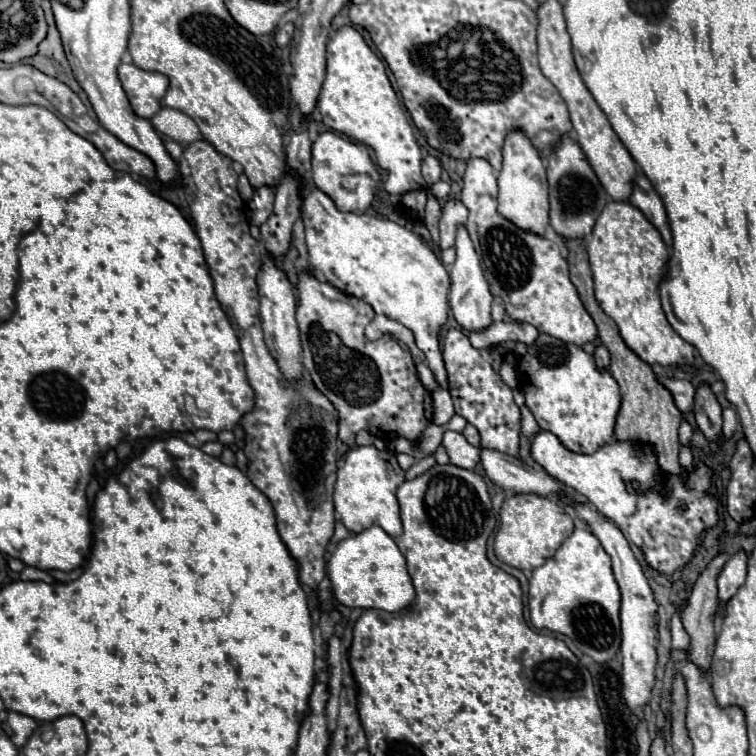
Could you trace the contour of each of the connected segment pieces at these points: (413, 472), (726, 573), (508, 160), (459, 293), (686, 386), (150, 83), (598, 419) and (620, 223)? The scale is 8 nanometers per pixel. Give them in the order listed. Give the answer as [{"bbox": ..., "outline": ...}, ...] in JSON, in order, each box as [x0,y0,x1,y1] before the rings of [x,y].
[{"bbox":[407,455,435,479],"outline":[[[431,455],[431,457],[423,457],[421,461],[413,463],[411,469],[407,469],[407,479],[415,479],[415,477],[419,477],[419,475],[425,473],[433,463],[435,463],[435,457],[433,457],[433,455]]]},{"bbox":[717,551,747,603],"outline":[[[737,551],[735,555],[729,557],[729,561],[725,563],[717,583],[719,583],[719,601],[727,603],[727,599],[731,599],[737,589],[743,585],[747,575],[747,553],[745,551]]]},{"bbox":[499,129,549,235],"outline":[[[521,129],[507,133],[503,143],[503,167],[499,171],[499,213],[515,223],[517,227],[543,235],[549,225],[549,197],[547,197],[547,177],[543,159]]]},{"bbox":[449,225,493,331],"outline":[[[459,225],[459,229],[457,229],[455,249],[457,249],[457,261],[453,263],[453,267],[449,271],[449,277],[451,277],[449,305],[451,305],[451,311],[453,311],[457,323],[463,329],[469,329],[469,331],[473,331],[473,329],[485,329],[485,327],[489,327],[493,323],[493,319],[491,319],[491,301],[493,301],[493,295],[489,291],[489,285],[487,285],[487,279],[483,275],[483,267],[481,267],[479,255],[473,249],[473,243],[469,239],[469,233],[467,233],[465,225]]]},{"bbox":[659,377,695,413],"outline":[[[659,377],[659,381],[673,393],[675,405],[679,407],[681,413],[689,413],[689,411],[693,409],[695,387],[693,387],[689,381],[685,381],[685,379],[677,381],[677,379],[667,379],[667,377]]]},{"bbox":[119,65,169,119],"outline":[[[119,65],[119,79],[133,111],[139,117],[151,119],[161,109],[161,99],[169,85],[169,79],[165,75],[145,71],[135,65]]]},{"bbox":[517,333,621,453],"outline":[[[541,333],[535,345],[529,345],[527,353],[519,359],[517,377],[525,405],[535,415],[539,427],[557,435],[569,451],[595,453],[599,447],[615,441],[613,427],[621,407],[619,385],[581,347]]]},{"bbox":[587,201,695,365],"outline":[[[609,201],[603,213],[597,217],[591,235],[587,237],[587,253],[595,281],[595,297],[601,303],[601,309],[617,323],[619,333],[627,347],[637,353],[649,365],[683,365],[693,361],[695,347],[681,339],[669,325],[661,301],[659,301],[659,279],[665,275],[669,251],[661,239],[661,233],[647,221],[647,217],[633,207],[629,201]]]}]

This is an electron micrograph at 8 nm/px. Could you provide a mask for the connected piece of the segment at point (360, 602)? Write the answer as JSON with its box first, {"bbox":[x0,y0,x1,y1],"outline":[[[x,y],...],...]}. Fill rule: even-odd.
{"bbox":[329,525,415,611],"outline":[[[377,525],[337,543],[337,549],[329,561],[329,579],[335,599],[345,607],[401,611],[415,599],[405,557],[401,555],[395,541]]]}

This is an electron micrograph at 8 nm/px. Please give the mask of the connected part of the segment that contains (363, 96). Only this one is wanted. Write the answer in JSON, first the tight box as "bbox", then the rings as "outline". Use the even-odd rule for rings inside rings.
{"bbox":[317,27,425,195],"outline":[[[353,27],[337,29],[327,43],[327,77],[317,107],[327,127],[371,147],[377,153],[377,165],[389,171],[385,181],[389,193],[403,195],[417,187],[425,187],[421,175],[421,149],[387,79],[385,65]]]}

